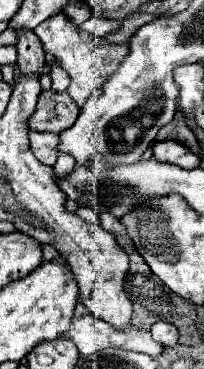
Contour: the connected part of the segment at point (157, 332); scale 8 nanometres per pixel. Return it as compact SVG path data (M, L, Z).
M157 322L151 328L153 340L161 342L163 346L175 346L179 342L179 330L169 322Z

